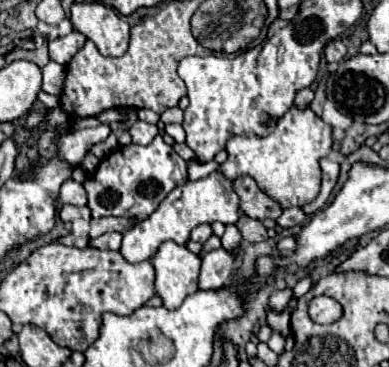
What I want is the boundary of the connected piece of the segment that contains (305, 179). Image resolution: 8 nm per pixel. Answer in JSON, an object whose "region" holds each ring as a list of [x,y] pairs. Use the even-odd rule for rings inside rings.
{"region":[[[295,104],[283,118],[275,120],[275,126],[267,136],[235,136],[227,140],[229,158],[219,166],[219,172],[235,180],[239,176],[255,178],[257,186],[275,198],[281,208],[305,206],[313,202],[321,186],[319,160],[333,150],[333,128],[327,126],[311,108],[299,110]]]}

